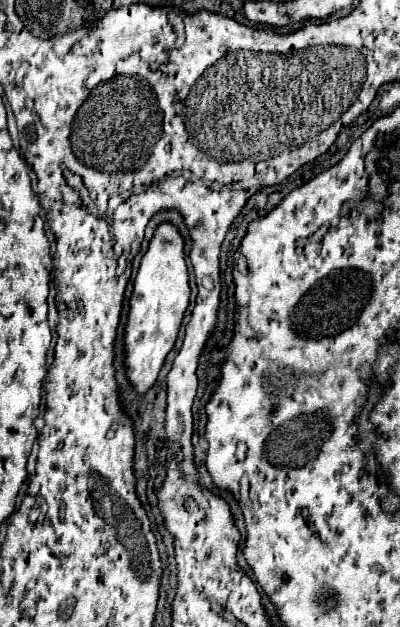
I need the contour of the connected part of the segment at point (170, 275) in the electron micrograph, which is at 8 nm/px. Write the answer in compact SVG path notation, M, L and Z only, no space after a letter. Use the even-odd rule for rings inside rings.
M165 221L157 225L149 247L141 259L139 273L133 285L133 297L129 301L129 315L125 327L125 365L127 377L135 385L137 393L145 393L155 383L167 353L177 341L177 333L183 321L183 313L189 307L189 279L185 265L185 241L179 229Z

